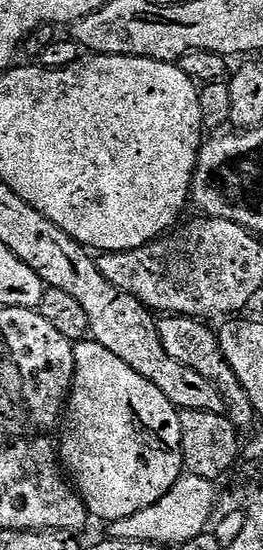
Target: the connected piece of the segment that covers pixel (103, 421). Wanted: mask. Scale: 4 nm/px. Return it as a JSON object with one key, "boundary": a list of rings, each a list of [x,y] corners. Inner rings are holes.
{"boundary":[[[93,339],[77,342],[74,345],[74,383],[70,386],[70,396],[60,421],[60,464],[74,488],[77,489],[78,496],[86,504],[87,514],[91,518],[99,517],[103,523],[109,523],[128,519],[128,515],[136,515],[136,511],[144,511],[144,507],[152,507],[152,503],[164,499],[164,495],[168,495],[168,491],[172,491],[174,484],[184,476],[182,451],[180,410],[166,398],[164,391],[148,383],[144,375],[136,375],[136,371],[132,371],[132,367],[128,367],[124,359],[116,359],[116,355],[112,355],[112,351],[108,351],[108,347],[104,347],[100,342]]]}

